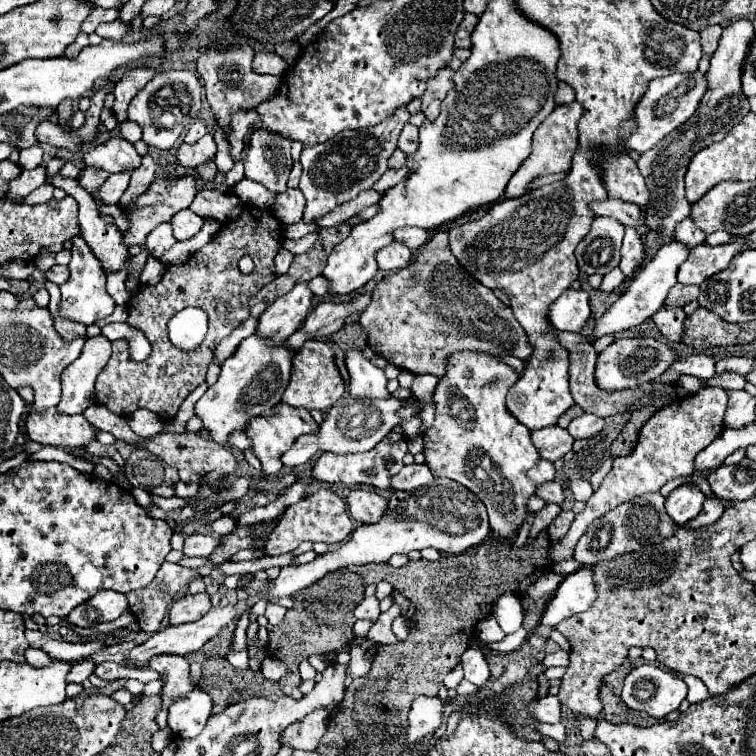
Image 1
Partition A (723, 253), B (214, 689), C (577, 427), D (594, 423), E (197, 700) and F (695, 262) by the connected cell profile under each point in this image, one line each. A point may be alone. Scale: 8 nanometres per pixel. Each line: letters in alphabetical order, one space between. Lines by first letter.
A F
B
C D
E

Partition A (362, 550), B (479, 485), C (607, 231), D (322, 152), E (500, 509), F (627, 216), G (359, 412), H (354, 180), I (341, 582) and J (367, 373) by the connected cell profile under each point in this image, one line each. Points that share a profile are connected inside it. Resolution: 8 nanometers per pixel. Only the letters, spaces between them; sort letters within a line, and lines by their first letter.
A
B E
C
D H
F
G
I
J

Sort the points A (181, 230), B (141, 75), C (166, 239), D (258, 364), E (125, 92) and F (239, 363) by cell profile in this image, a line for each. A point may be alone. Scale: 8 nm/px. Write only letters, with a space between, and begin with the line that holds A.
A
B E
C
D F

